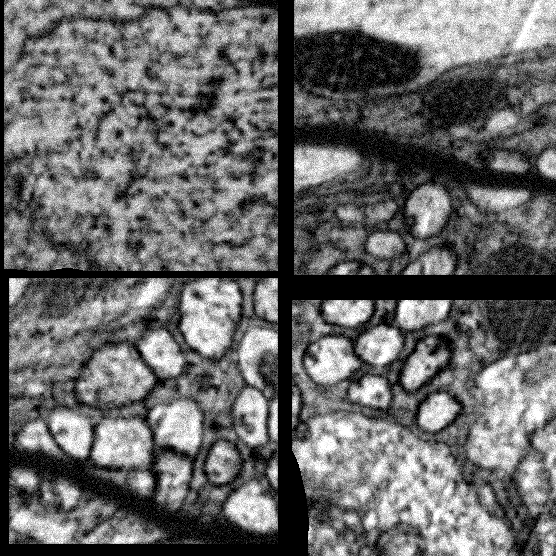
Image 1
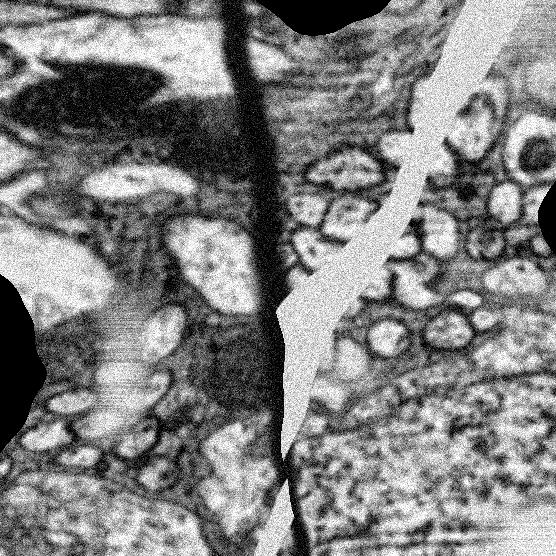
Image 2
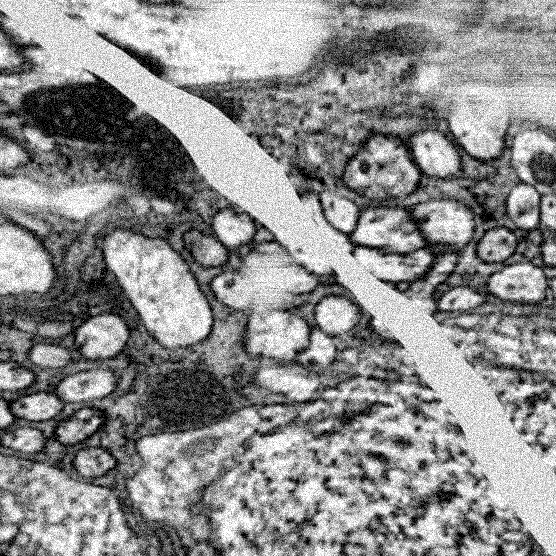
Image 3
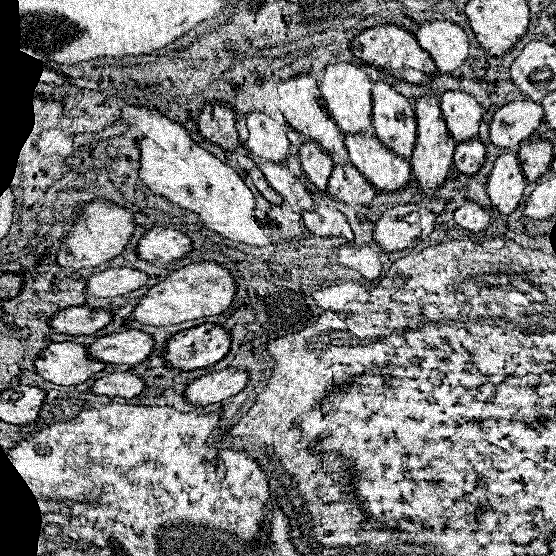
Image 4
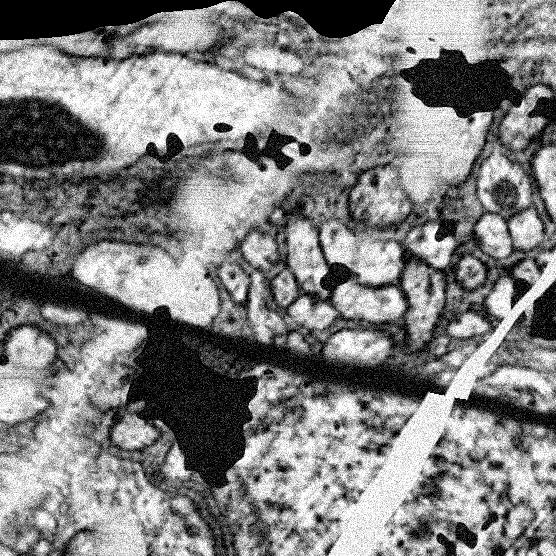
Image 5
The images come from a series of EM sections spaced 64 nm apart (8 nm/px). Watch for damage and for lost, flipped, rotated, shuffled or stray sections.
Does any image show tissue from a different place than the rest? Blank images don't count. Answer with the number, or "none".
none

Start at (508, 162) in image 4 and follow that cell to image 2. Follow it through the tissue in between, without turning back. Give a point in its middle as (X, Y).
(517, 277)

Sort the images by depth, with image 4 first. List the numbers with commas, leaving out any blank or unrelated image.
4, 5, 1, 3, 2

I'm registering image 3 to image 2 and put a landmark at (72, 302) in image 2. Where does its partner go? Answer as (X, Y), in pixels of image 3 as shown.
(14, 283)

